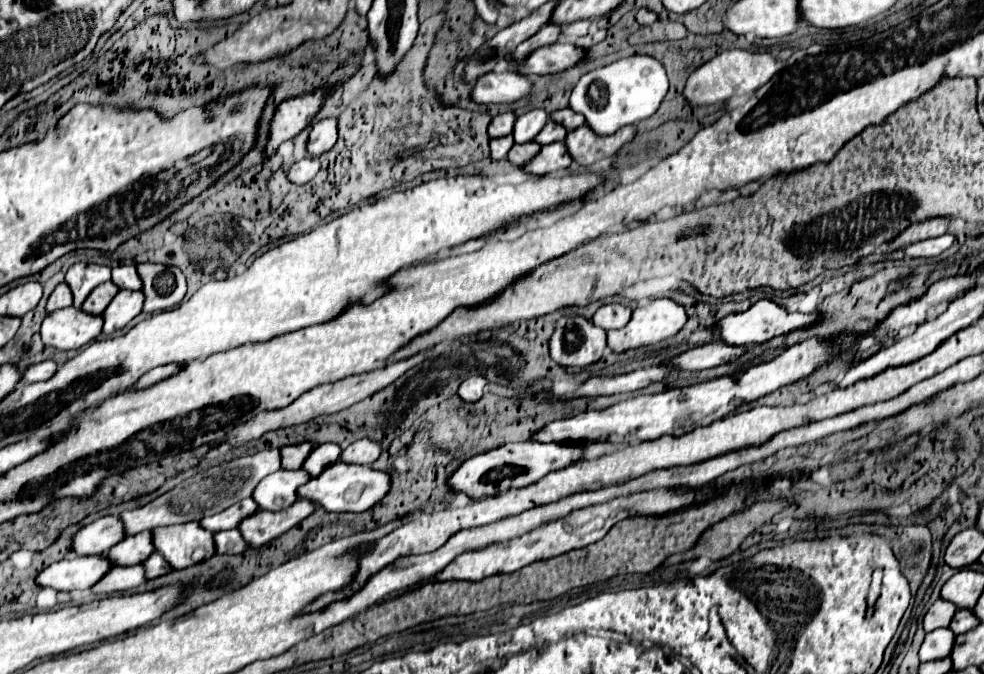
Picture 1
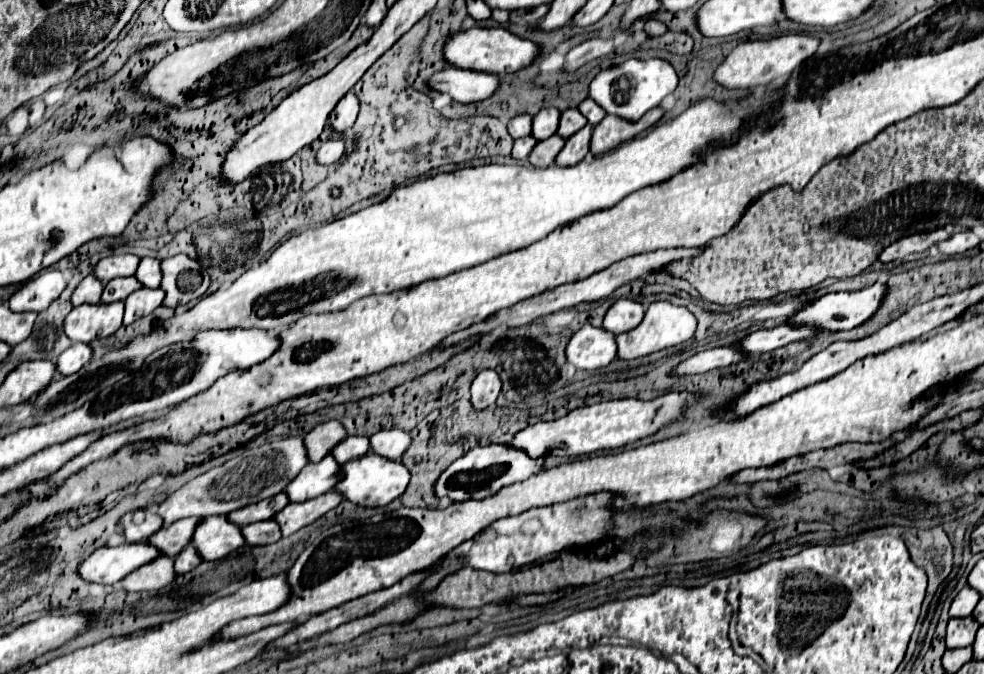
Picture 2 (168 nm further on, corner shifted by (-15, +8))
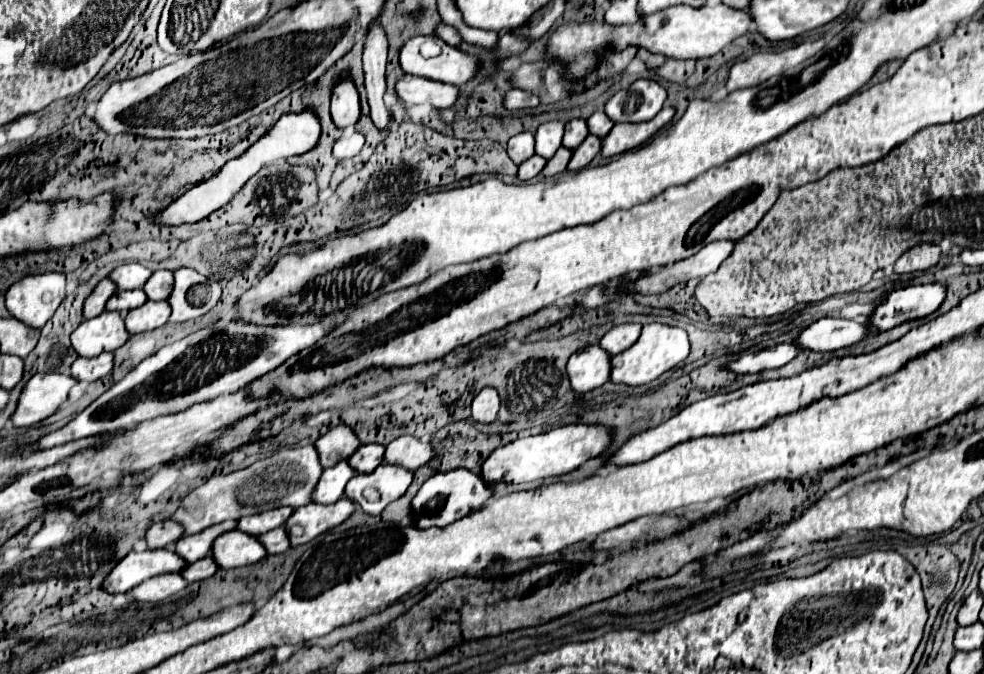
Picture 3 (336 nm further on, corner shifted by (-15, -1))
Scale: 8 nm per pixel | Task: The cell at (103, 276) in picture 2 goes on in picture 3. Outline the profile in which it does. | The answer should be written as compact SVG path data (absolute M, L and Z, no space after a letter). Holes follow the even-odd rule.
M139 263L121 265L111 273L111 279L117 283L119 289L141 289L149 277L151 277L151 271Z

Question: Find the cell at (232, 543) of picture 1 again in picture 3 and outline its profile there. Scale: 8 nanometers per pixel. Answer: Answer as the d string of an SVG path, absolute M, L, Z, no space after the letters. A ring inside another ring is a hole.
M279 527L275 531L269 531L267 535L261 535L259 541L265 543L265 547L267 547L269 553L285 553L291 547L289 545L289 537L287 537L287 533L285 533L283 527Z

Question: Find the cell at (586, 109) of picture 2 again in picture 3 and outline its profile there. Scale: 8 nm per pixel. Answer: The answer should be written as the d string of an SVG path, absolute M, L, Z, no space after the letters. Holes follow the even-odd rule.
M595 111L589 119L587 119L587 125L589 125L589 133L591 135L597 135L599 139L603 139L611 129L613 129L613 121L603 113L603 111Z

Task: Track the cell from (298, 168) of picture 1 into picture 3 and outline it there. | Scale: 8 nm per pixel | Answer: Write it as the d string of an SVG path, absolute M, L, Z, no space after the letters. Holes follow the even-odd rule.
M349 131L349 135L343 135L343 137L337 139L337 143L333 147L333 155L337 159L355 157L361 151L363 143L365 143L365 137L359 131Z

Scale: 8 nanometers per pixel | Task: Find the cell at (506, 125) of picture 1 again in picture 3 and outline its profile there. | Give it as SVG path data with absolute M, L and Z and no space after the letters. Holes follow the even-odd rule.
M527 131L511 137L509 143L507 143L507 153L509 153L511 161L513 161L515 165L525 163L525 161L533 155L533 143L535 143L533 133L527 133Z

